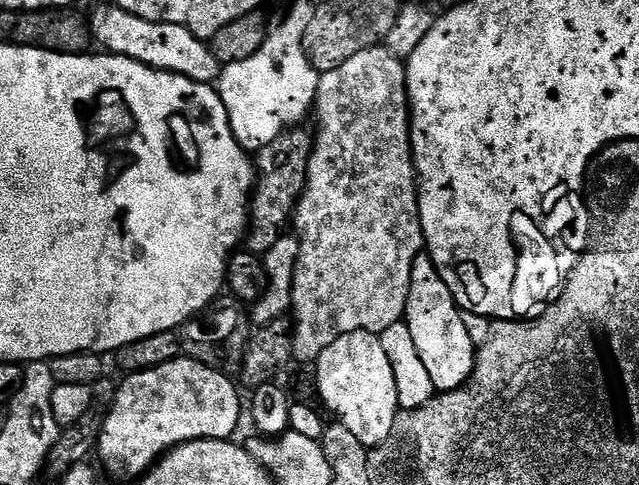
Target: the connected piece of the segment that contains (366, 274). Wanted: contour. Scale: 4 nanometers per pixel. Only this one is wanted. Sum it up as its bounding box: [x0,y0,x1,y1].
[290,45,425,364]

